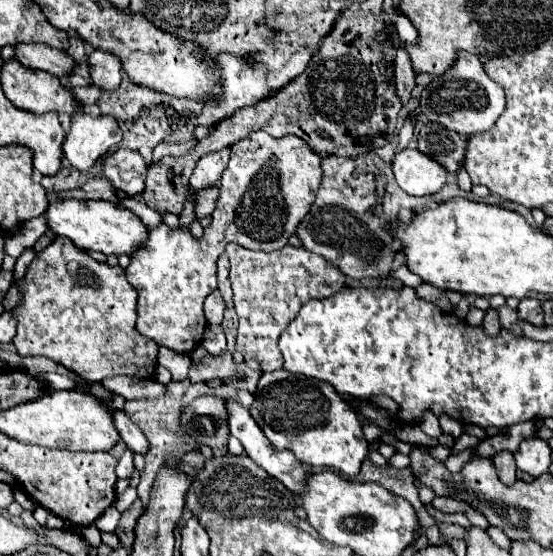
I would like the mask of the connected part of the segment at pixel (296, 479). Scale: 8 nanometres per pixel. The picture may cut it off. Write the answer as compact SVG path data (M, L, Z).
M226 398L226 412L228 412L228 426L230 426L230 434L232 436L236 436L240 442L242 442L242 446L244 446L244 450L246 450L246 454L258 464L258 466L262 466L266 472L270 472L270 476L274 476L274 478L278 478L286 488L290 488L290 490L296 490L296 494L302 494L302 492L306 492L306 480L308 480L308 472L304 470L304 466L294 458L294 454L290 454L290 450L274 450L272 446L270 446L270 442L268 442L268 438L262 434L262 430L256 426L256 422L254 422L254 418L250 416L250 412L248 412L248 408L246 406L242 406L240 402L236 402L236 400L230 400L230 398Z

